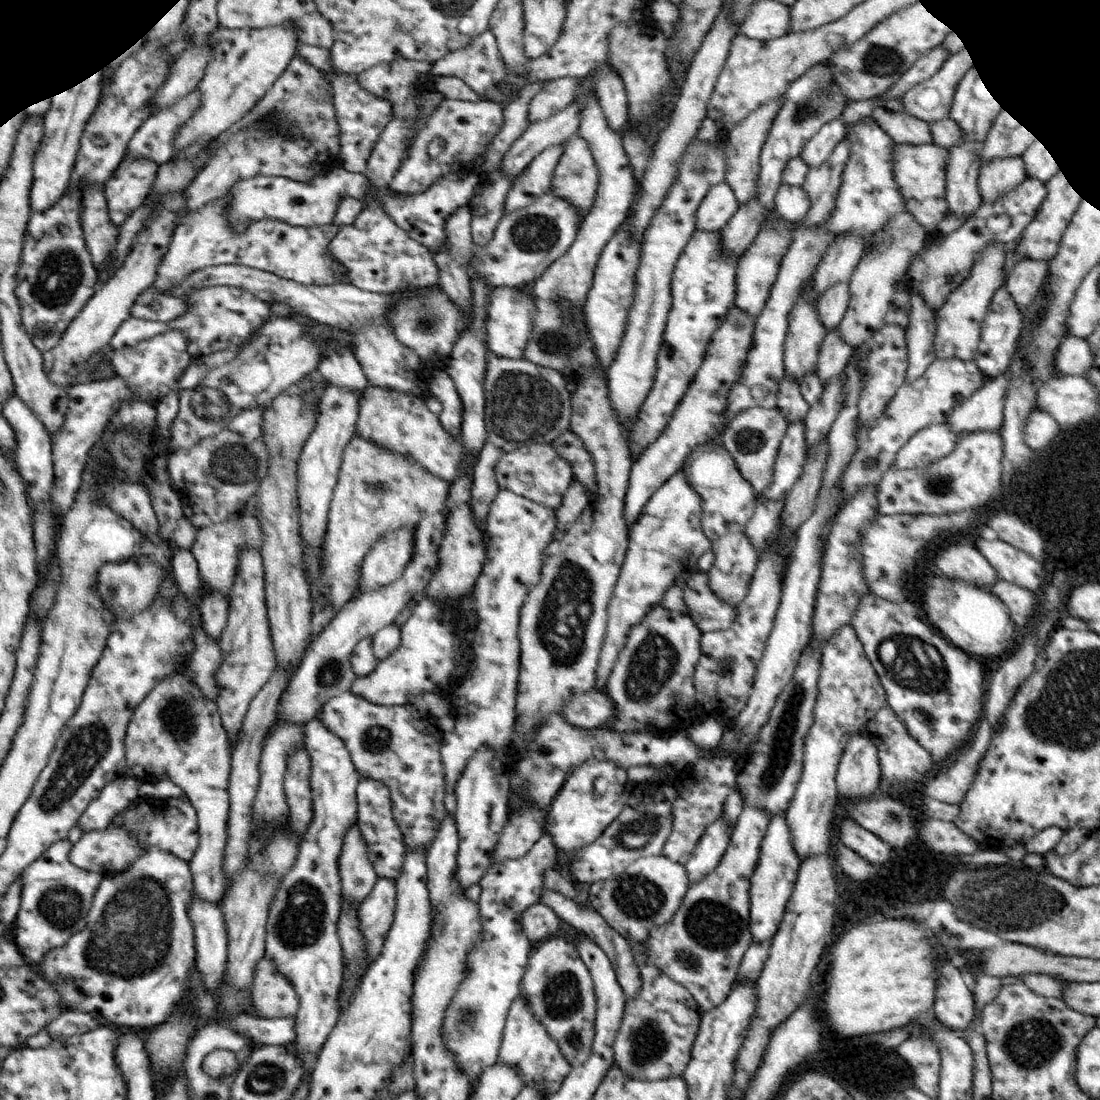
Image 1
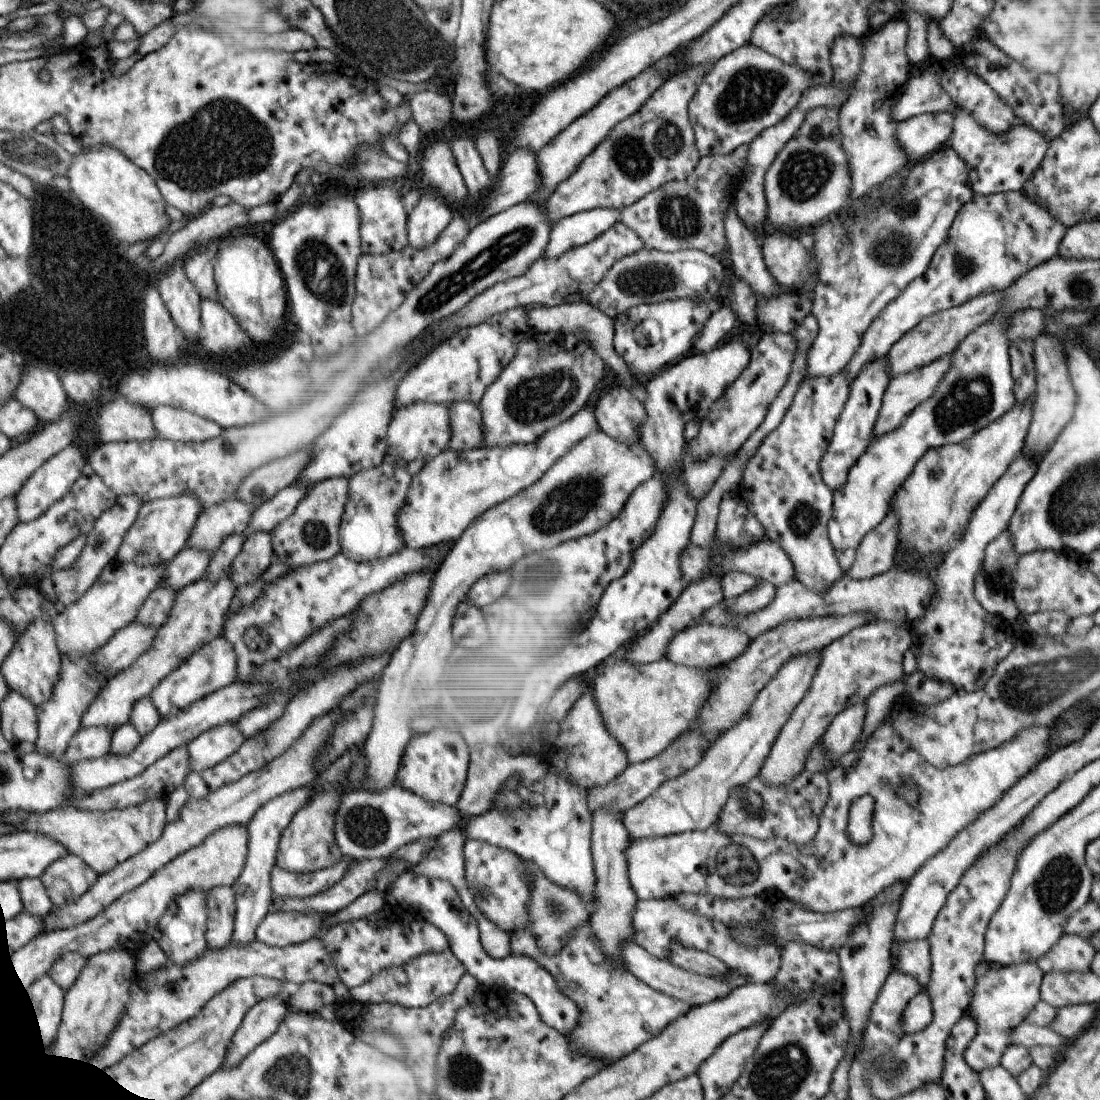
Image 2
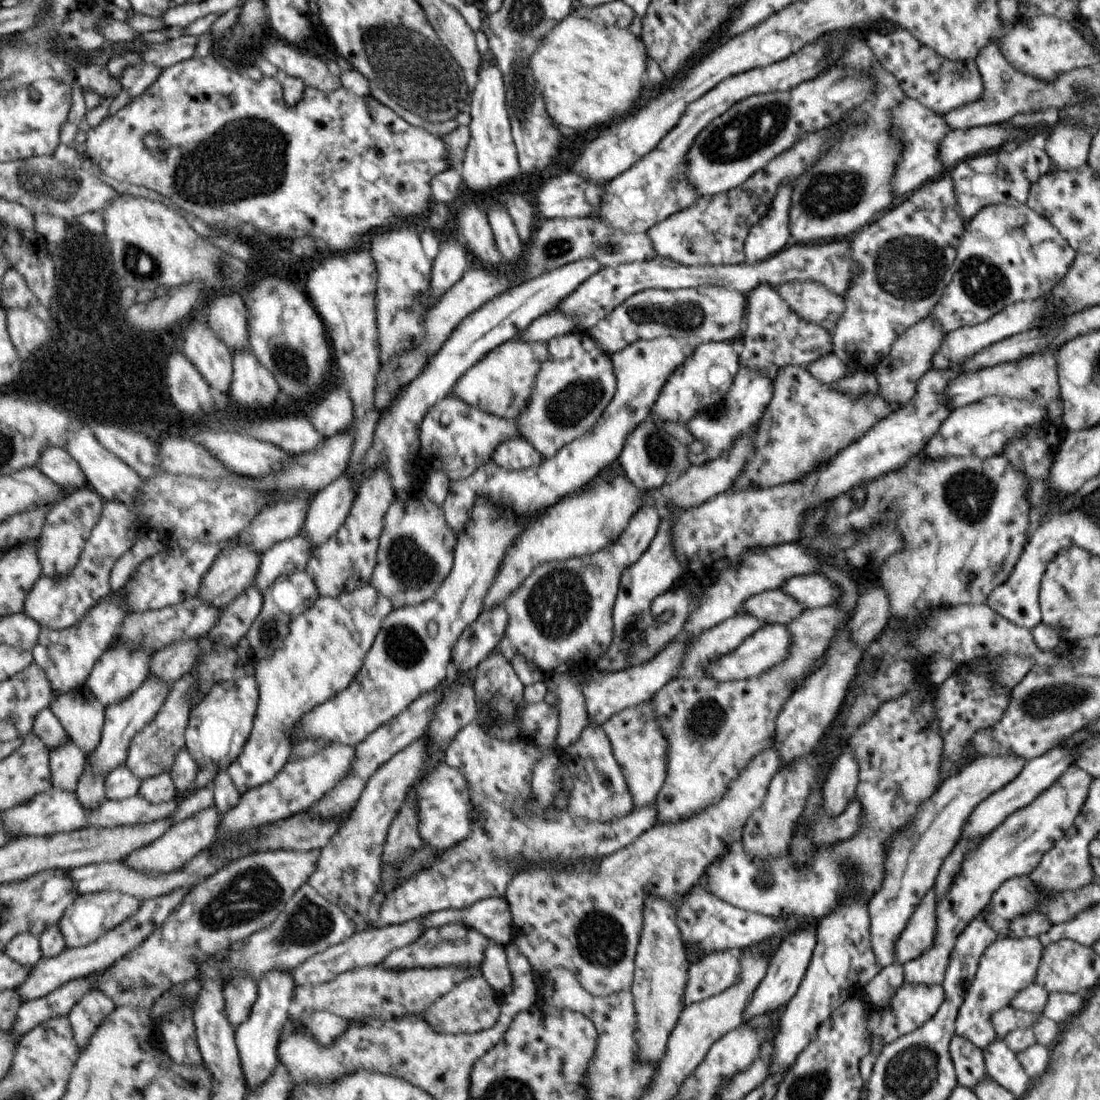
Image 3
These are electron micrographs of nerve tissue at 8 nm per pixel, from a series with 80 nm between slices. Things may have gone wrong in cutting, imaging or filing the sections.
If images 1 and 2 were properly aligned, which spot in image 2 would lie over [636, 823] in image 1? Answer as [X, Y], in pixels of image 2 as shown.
[637, 281]

